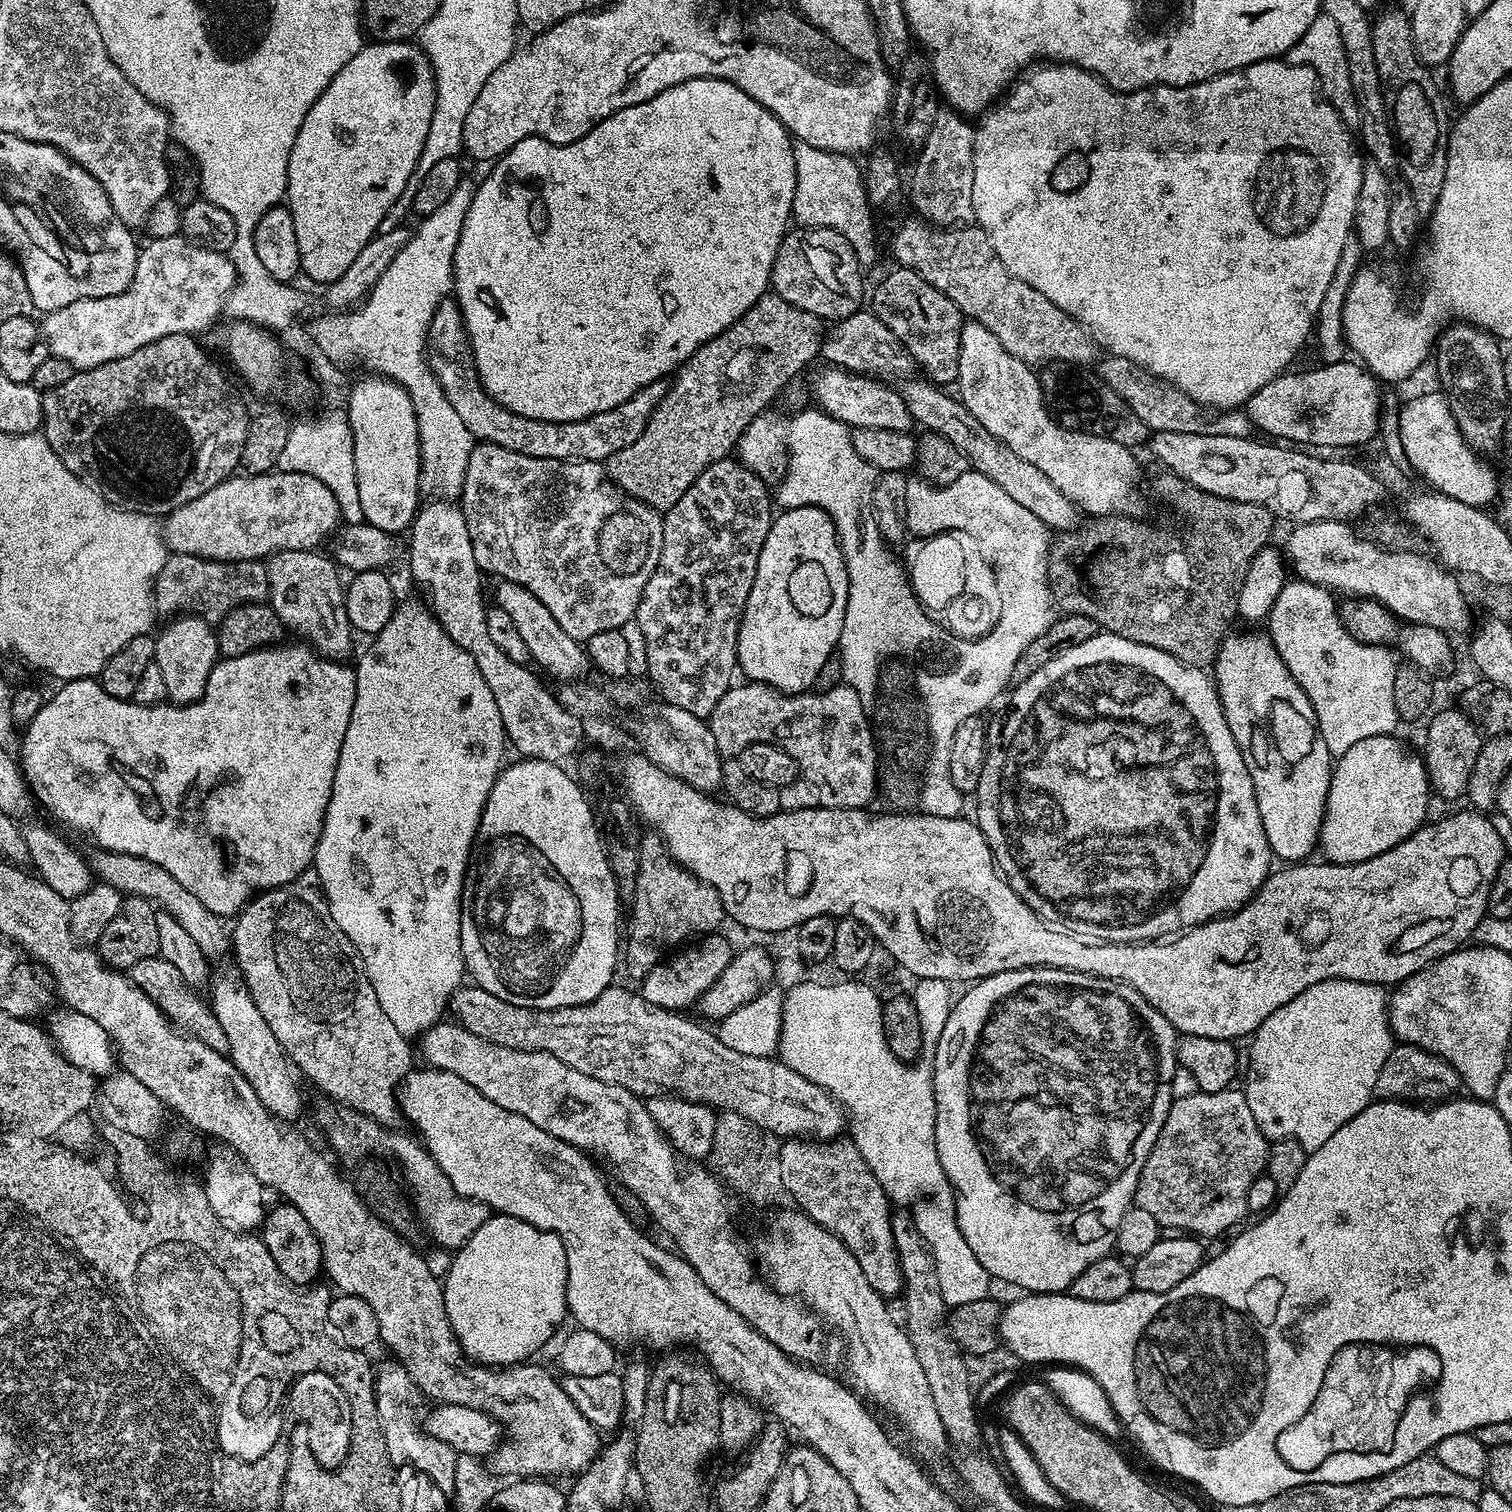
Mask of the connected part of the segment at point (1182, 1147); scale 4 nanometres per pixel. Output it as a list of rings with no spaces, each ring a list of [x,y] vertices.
[[[1229,1090],[1227,1092],[1198,1091],[1181,1100],[1173,1099],[1166,1122],[1158,1134],[1158,1142],[1154,1142],[1154,1150],[1150,1150],[1150,1158],[1146,1158],[1146,1166],[1142,1166],[1142,1174],[1136,1187],[1135,1207],[1147,1210],[1160,1223],[1164,1230],[1183,1230],[1197,1238],[1220,1238],[1227,1233],[1230,1226],[1241,1223],[1249,1215],[1246,1206],[1246,1194],[1250,1194],[1250,1186],[1256,1177],[1261,1175],[1268,1166],[1268,1145],[1270,1141],[1264,1131],[1254,1122],[1254,1114],[1250,1114],[1250,1106],[1246,1102],[1243,1091]]]

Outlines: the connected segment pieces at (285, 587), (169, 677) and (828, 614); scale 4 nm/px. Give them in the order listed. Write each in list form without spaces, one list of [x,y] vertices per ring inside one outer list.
[[[305,550],[302,552],[276,552],[267,557],[268,569],[268,600],[289,633],[297,632],[301,641],[307,642],[322,656],[329,660],[347,661],[352,652],[352,636],[354,629],[346,614],[345,581],[340,581],[341,569],[335,560],[320,550]]]
[[[180,614],[172,620],[160,636],[155,637],[156,658],[154,663],[162,670],[162,679],[166,681],[166,694],[173,704],[193,704],[206,690],[210,670],[214,670],[220,656],[217,629],[200,616]]]
[[[802,506],[801,508],[783,509],[773,519],[770,526],[770,534],[766,534],[766,542],[762,542],[762,550],[758,554],[758,570],[754,574],[754,586],[750,586],[750,594],[746,598],[744,613],[740,619],[740,629],[738,630],[738,642],[736,643],[736,663],[741,673],[745,672],[749,681],[757,684],[768,684],[776,688],[779,692],[795,694],[806,692],[813,687],[812,684],[820,676],[820,671],[828,664],[828,659],[833,659],[840,643],[842,634],[842,622],[846,614],[846,602],[848,601],[848,575],[846,574],[846,562],[842,558],[840,549],[840,539],[836,537],[836,527],[826,514],[826,510],[815,508],[814,506]]]

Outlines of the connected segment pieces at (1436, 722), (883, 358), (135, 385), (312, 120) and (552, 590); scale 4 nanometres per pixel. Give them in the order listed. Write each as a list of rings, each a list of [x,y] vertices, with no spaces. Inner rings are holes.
[[[1459,707],[1444,708],[1434,716],[1427,721],[1428,737],[1424,740],[1424,752],[1422,751],[1428,782],[1431,791],[1435,795],[1437,792],[1442,799],[1456,800],[1459,796],[1461,799],[1468,791],[1470,774],[1474,774],[1474,762],[1478,762],[1482,733]]]
[[[871,310],[855,312],[852,316],[848,317],[846,327],[848,327],[848,332],[832,332],[829,336],[827,333],[823,337],[822,356],[823,359],[828,359],[827,363],[829,365],[843,368],[845,372],[863,374],[873,378],[884,378],[887,372],[893,372],[894,375],[900,376],[899,378],[908,378],[913,375],[914,361],[912,357],[904,351],[900,339],[880,321],[875,312]]]
[[[183,332],[182,334],[170,334],[166,338],[158,338],[122,358],[114,358],[105,364],[99,364],[93,368],[81,368],[76,370],[72,378],[43,393],[44,422],[42,435],[46,442],[58,454],[58,458],[66,466],[66,470],[73,472],[86,486],[90,486],[102,498],[106,498],[111,504],[131,508],[144,512],[153,518],[163,518],[173,510],[186,506],[194,498],[206,494],[214,486],[221,484],[240,468],[240,455],[242,446],[246,442],[246,430],[250,419],[250,411],[244,405],[244,400],[232,389],[228,376],[196,345],[195,335]]]
[[[372,42],[360,49],[338,74],[322,90],[322,94],[316,98],[314,106],[306,114],[302,126],[298,130],[298,138],[294,138],[294,150],[290,150],[290,162],[288,163],[288,191],[286,193],[286,207],[294,218],[294,234],[298,234],[298,254],[300,255],[300,270],[306,277],[317,280],[320,286],[333,284],[342,274],[346,274],[350,262],[362,254],[362,246],[369,244],[373,236],[377,235],[379,224],[386,218],[394,202],[406,188],[407,179],[416,168],[418,158],[422,154],[422,146],[426,146],[426,134],[430,134],[430,118],[434,118],[434,106],[438,95],[438,81],[432,73],[432,63],[428,60],[423,47],[415,48],[412,42]]]
[[[476,442],[472,445],[470,462],[466,462],[466,478],[464,491],[458,497],[458,503],[464,510],[466,526],[470,530],[470,542],[474,546],[474,558],[478,562],[481,573],[488,572],[500,580],[509,580],[522,586],[554,614],[558,626],[570,634],[570,638],[587,642],[594,634],[602,634],[602,630],[620,629],[627,620],[633,619],[636,607],[642,598],[642,590],[646,590],[646,582],[650,582],[650,574],[658,566],[658,558],[662,550],[662,530],[664,517],[656,509],[646,506],[640,500],[626,495],[616,487],[606,475],[606,468],[599,460],[551,460],[550,458],[530,458],[530,454],[518,454],[514,450],[506,450],[506,446],[496,446]]]

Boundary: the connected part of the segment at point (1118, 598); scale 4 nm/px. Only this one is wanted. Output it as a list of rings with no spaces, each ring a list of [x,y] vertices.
[[[1168,478],[1168,481],[1164,484],[1164,488],[1168,491],[1169,506],[1184,519],[1184,533],[1181,536],[1175,536],[1172,532],[1159,532],[1158,529],[1151,528],[1148,524],[1136,524],[1140,522],[1132,518],[1125,518],[1120,514],[1113,514],[1107,517],[1106,520],[1106,524],[1108,524],[1108,536],[1094,541],[1092,544],[1092,552],[1053,551],[1051,553],[1048,562],[1048,583],[1052,589],[1052,599],[1058,605],[1061,613],[1070,616],[1082,614],[1086,618],[1094,618],[1094,622],[1105,632],[1112,632],[1115,636],[1121,636],[1130,642],[1138,642],[1142,646],[1154,646],[1174,658],[1178,658],[1183,664],[1189,664],[1192,668],[1204,670],[1215,661],[1224,637],[1229,635],[1231,628],[1228,627],[1231,626],[1232,619],[1234,621],[1237,619],[1238,598],[1240,597],[1242,586],[1246,582],[1248,564],[1256,557],[1261,548],[1265,547],[1271,541],[1268,539],[1272,536],[1274,517],[1261,504],[1218,498],[1214,494],[1203,492],[1194,486],[1190,486],[1185,480]]]

